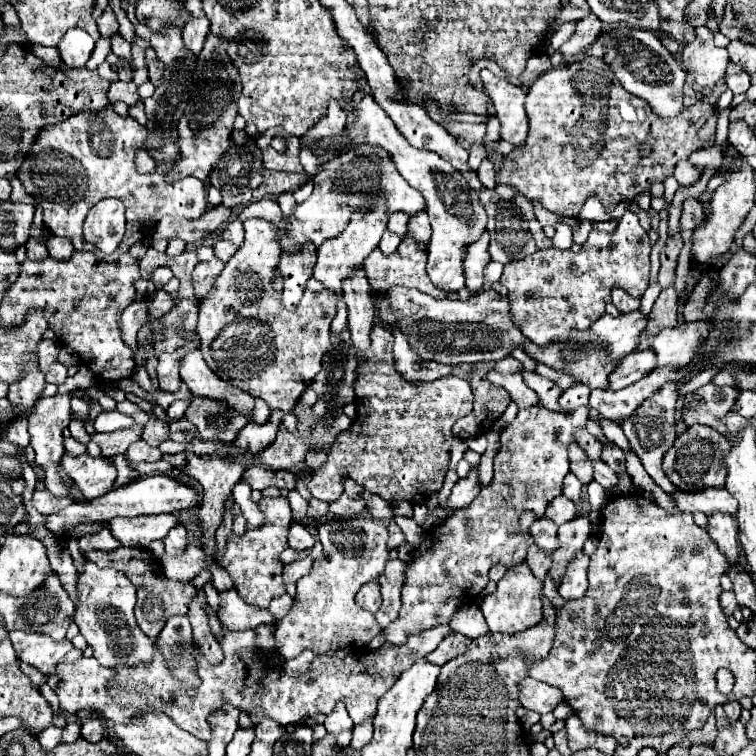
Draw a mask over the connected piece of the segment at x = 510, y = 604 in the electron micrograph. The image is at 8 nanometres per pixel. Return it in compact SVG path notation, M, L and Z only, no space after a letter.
M520 562L506 570L504 578L496 584L496 590L480 602L480 610L490 632L514 636L520 630L528 630L542 620L542 582L530 572L530 566L526 562Z

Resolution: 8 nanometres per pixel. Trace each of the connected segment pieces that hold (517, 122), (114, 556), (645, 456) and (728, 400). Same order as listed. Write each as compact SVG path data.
M482 70L480 76L500 120L502 140L508 140L514 146L524 146L528 136L528 118L524 112L526 92L520 86L494 76L490 70Z
M120 548L120 550L112 550L112 552L102 552L102 550L94 550L94 552L86 552L84 558L92 560L98 566L112 566L118 572L122 572L126 578L130 578L130 582L134 584L136 592L138 592L138 602L136 602L136 622L140 626L140 630L156 640L156 636L160 634L162 626L166 624L166 620L170 616L178 616L178 614L186 614L188 612L188 604L190 598L196 594L196 588L184 582L176 582L176 580L168 580L166 576L162 576L158 572L158 564L156 560L150 558L150 550L146 548Z
M674 382L664 384L652 398L648 398L646 402L642 402L642 406L638 406L638 410L634 410L634 414L622 422L622 430L632 446L632 450L636 452L636 456L640 458L644 470L650 474L650 478L666 492L666 494L674 494L676 488L668 482L664 470L662 470L662 458L666 454L666 450L672 446L672 442L676 440L676 398L678 398L678 386Z
M706 384L692 394L686 394L684 400L684 420L688 426L704 424L712 426L720 434L726 434L726 424L720 422L732 408L738 398L738 390L732 386L714 386Z

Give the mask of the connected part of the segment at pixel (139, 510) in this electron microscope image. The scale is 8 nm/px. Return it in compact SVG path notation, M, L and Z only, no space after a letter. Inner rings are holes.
M158 474L158 476L150 476L150 478L140 478L134 480L122 488L114 488L108 494L104 494L98 500L92 502L74 502L68 508L64 508L60 514L52 514L46 516L44 526L56 534L62 534L68 528L74 528L80 522L108 522L116 516L138 516L138 514L162 514L162 512L178 512L178 510L188 510L194 506L200 506L202 496L196 494L194 488L184 486L180 482L176 482L170 476Z

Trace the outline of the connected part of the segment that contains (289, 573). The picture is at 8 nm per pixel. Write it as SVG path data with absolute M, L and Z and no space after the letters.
M306 556L306 558L300 560L300 562L292 562L292 564L286 564L286 566L284 566L282 576L284 576L286 592L288 592L292 598L294 598L294 594L296 594L296 582L298 582L304 574L308 574L310 568L312 568L312 558L310 558L310 556Z

